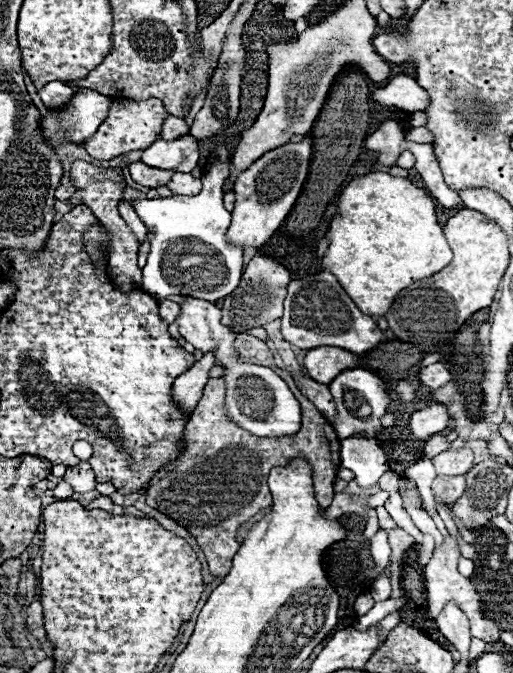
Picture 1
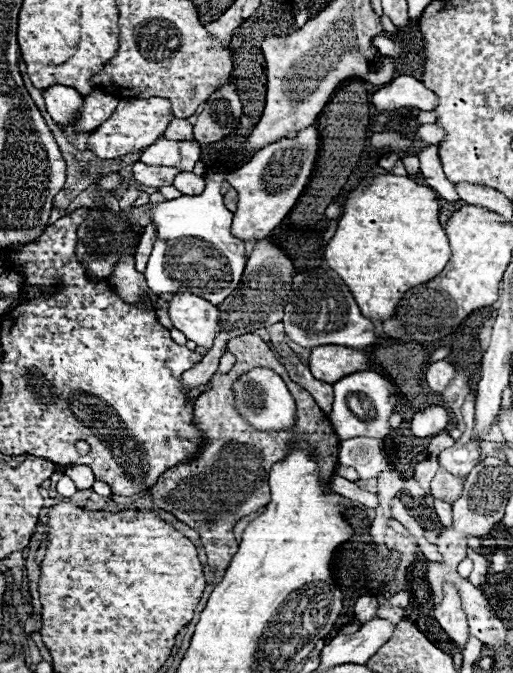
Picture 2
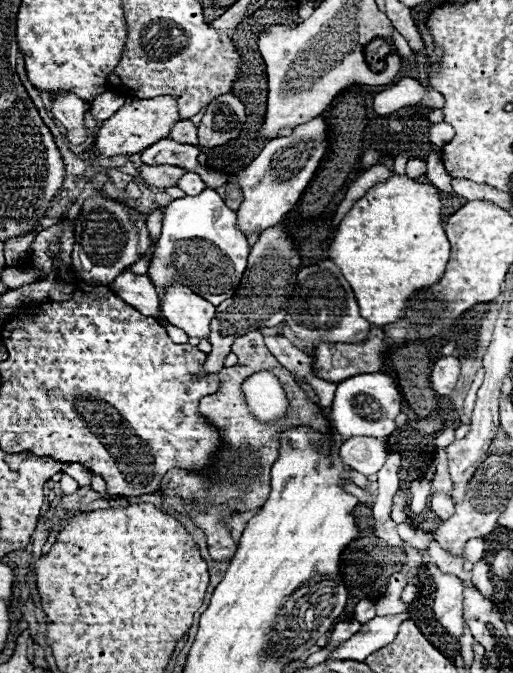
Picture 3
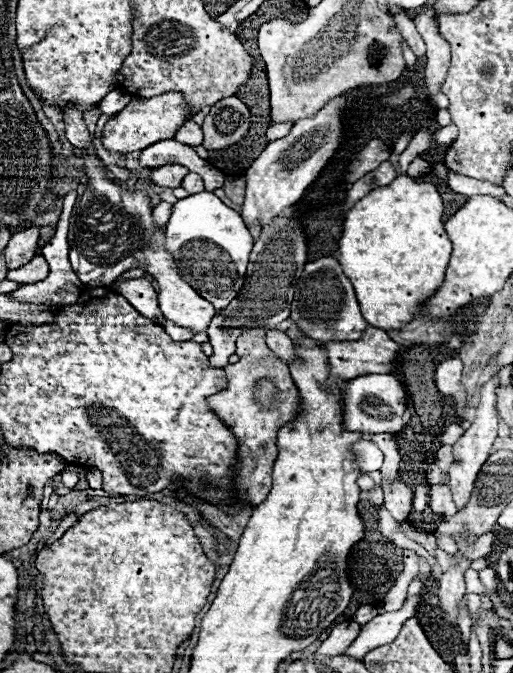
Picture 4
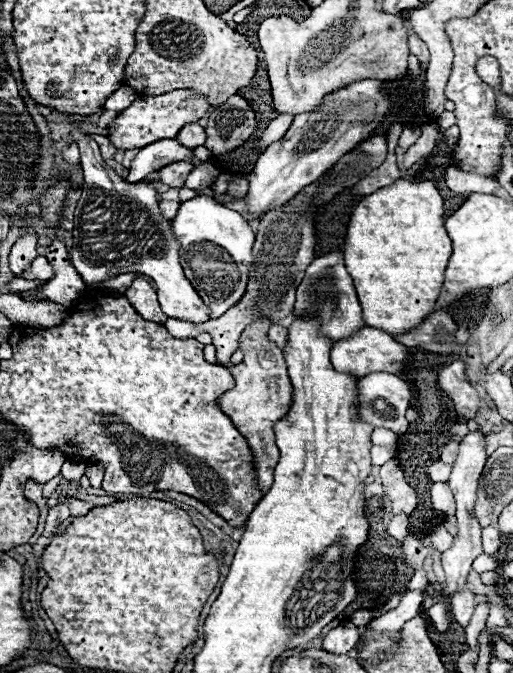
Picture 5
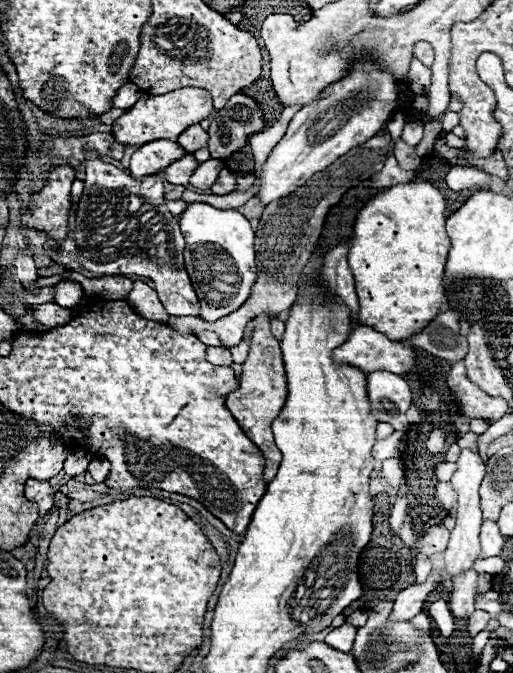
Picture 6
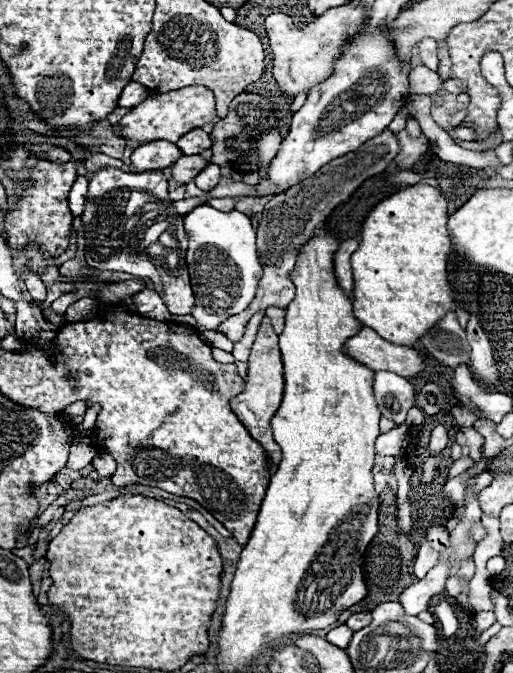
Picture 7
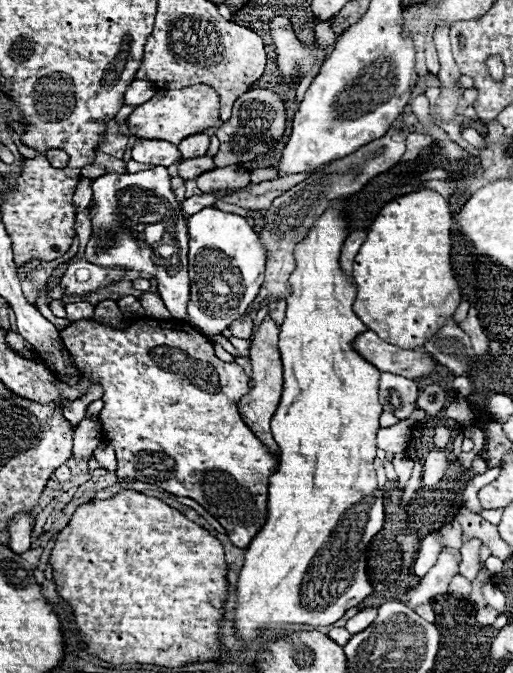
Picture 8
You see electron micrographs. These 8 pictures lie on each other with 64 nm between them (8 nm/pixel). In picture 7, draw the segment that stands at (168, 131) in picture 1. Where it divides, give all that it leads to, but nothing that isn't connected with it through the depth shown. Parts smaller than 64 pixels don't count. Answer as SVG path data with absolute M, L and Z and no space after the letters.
M196 128L196 130L188 132L176 144L178 144L178 148L182 148L182 154L186 154L186 156L190 156L190 154L202 154L204 150L208 150L212 146L210 136L202 128Z

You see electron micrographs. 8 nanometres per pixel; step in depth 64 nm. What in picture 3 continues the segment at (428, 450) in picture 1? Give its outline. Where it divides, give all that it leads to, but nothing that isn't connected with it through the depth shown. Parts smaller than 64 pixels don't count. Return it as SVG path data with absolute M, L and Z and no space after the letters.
M450 426L450 428L444 428L440 434L438 434L438 438L436 438L436 448L446 448L446 446L450 446L452 442L454 442L456 438L454 438L454 428Z

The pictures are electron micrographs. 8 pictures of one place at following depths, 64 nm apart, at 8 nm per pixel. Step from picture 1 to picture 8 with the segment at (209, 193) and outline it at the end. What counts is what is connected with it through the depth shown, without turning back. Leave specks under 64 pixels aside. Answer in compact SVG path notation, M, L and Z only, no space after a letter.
M204 208L188 218L190 252L190 300L188 322L198 326L204 334L222 334L234 320L238 320L246 308L258 296L264 282L266 248L252 230L246 218L218 208Z

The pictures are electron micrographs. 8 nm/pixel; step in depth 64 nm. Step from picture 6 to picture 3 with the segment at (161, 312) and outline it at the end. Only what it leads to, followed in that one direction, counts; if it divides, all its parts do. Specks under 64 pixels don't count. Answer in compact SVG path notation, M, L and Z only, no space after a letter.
M130 270L120 272L120 276L110 284L110 288L130 306L138 308L144 316L152 316L156 320L160 318L160 298L156 294L154 284L150 284L148 276L132 274Z

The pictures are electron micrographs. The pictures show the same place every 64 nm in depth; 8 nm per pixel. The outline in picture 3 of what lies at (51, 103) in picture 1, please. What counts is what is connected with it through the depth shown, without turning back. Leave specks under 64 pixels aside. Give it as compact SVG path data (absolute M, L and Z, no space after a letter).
M60 94L52 98L52 114L66 128L66 138L70 144L82 144L86 140L84 112L84 100L76 98L74 94Z

